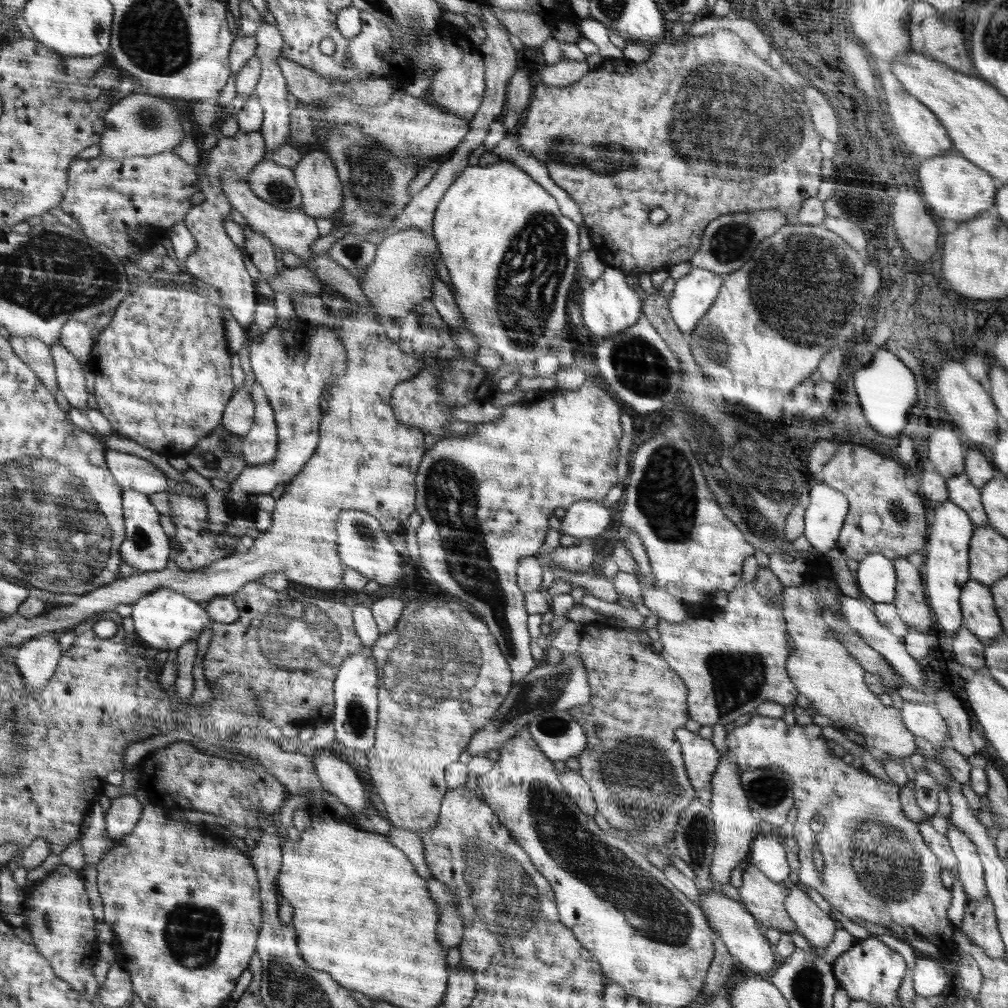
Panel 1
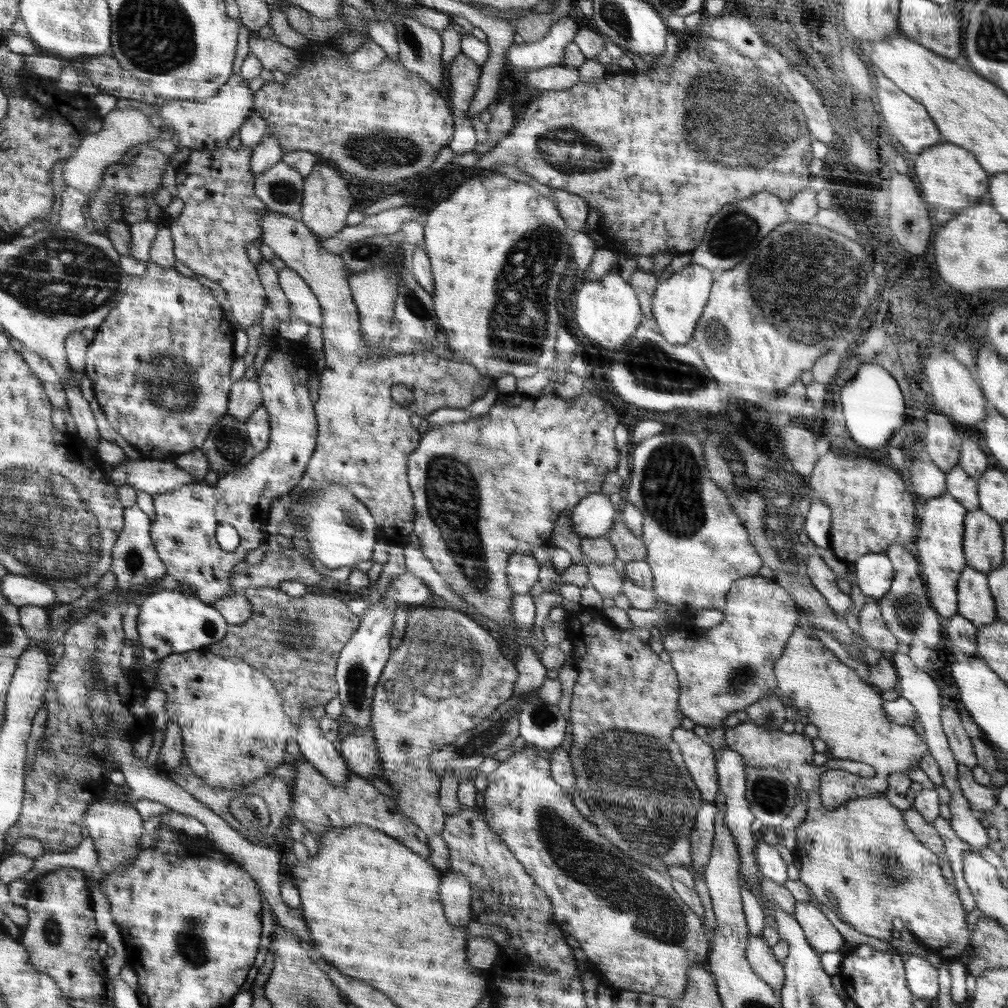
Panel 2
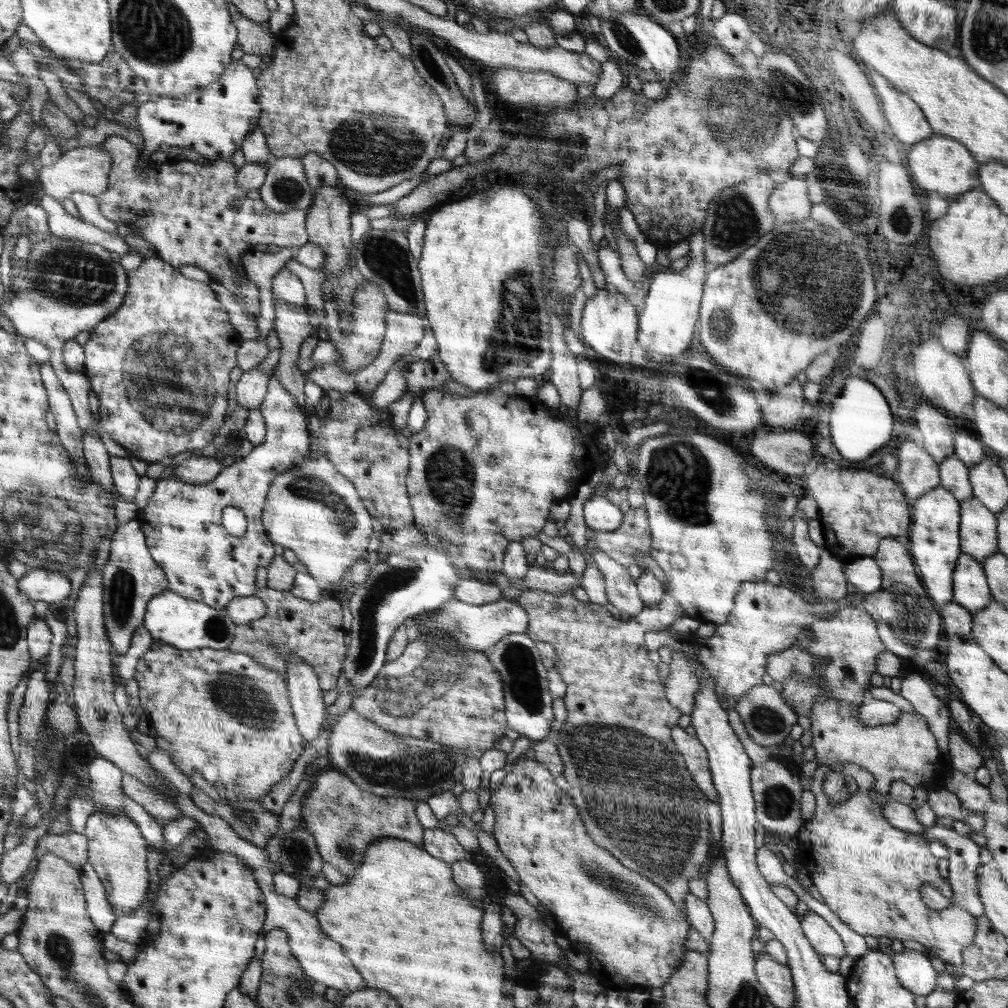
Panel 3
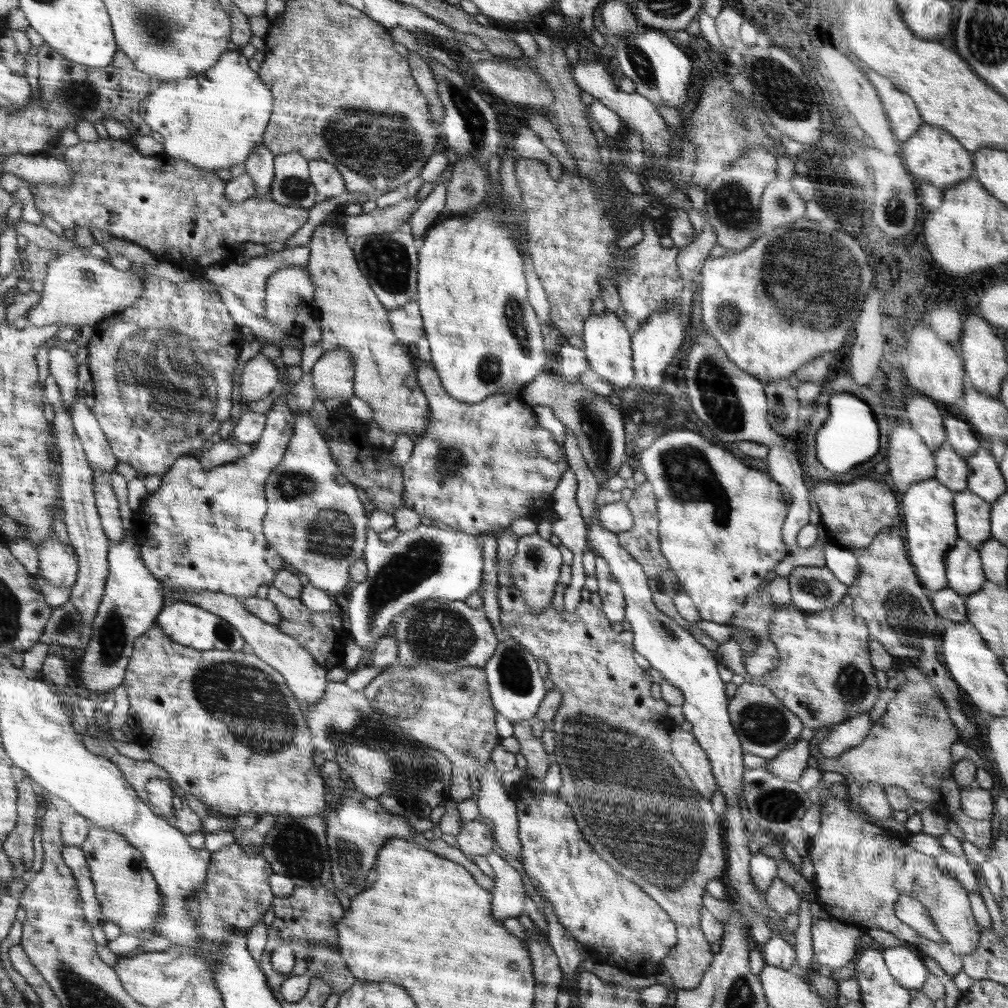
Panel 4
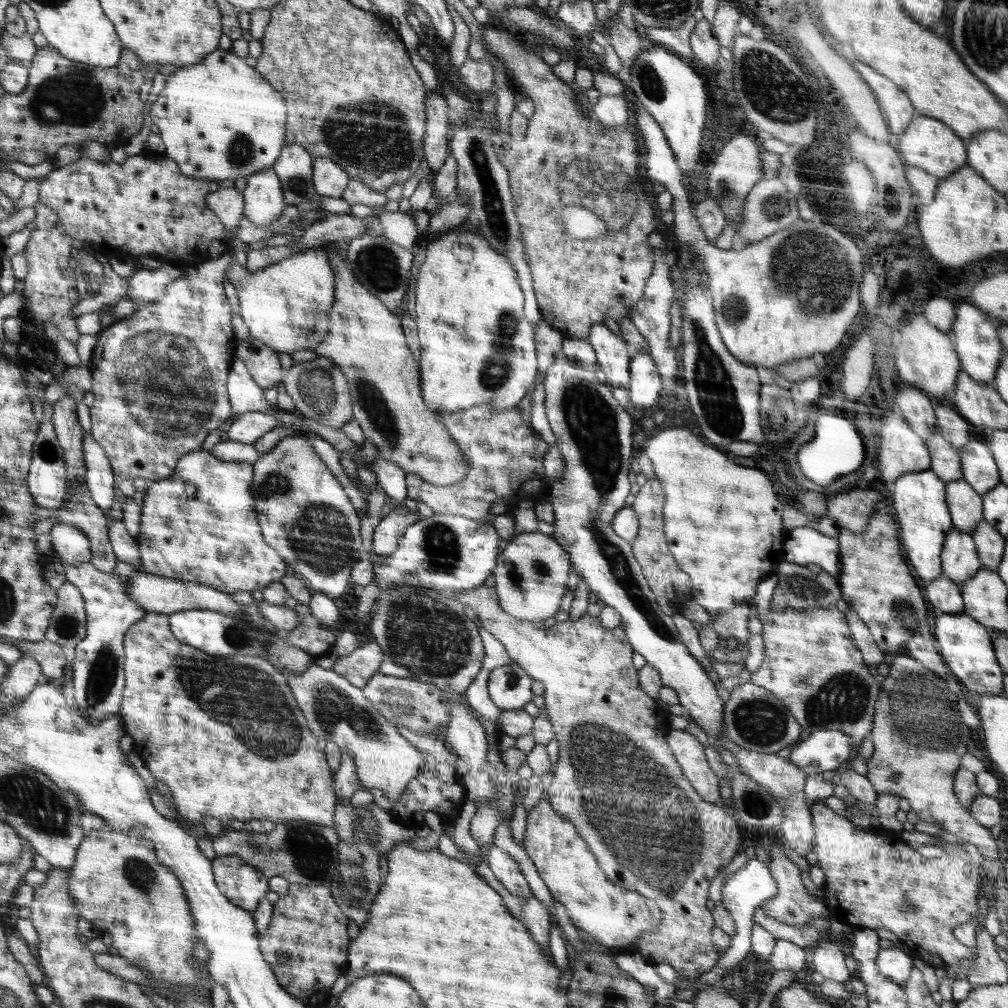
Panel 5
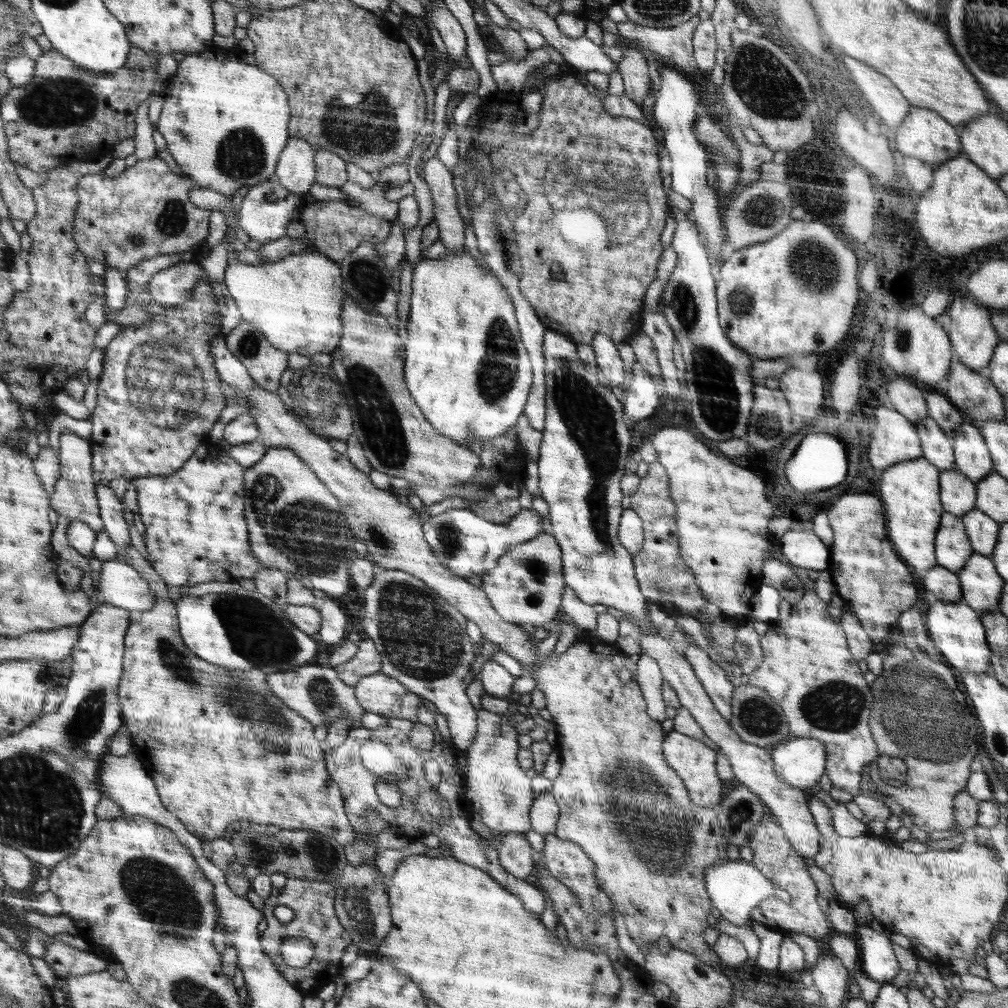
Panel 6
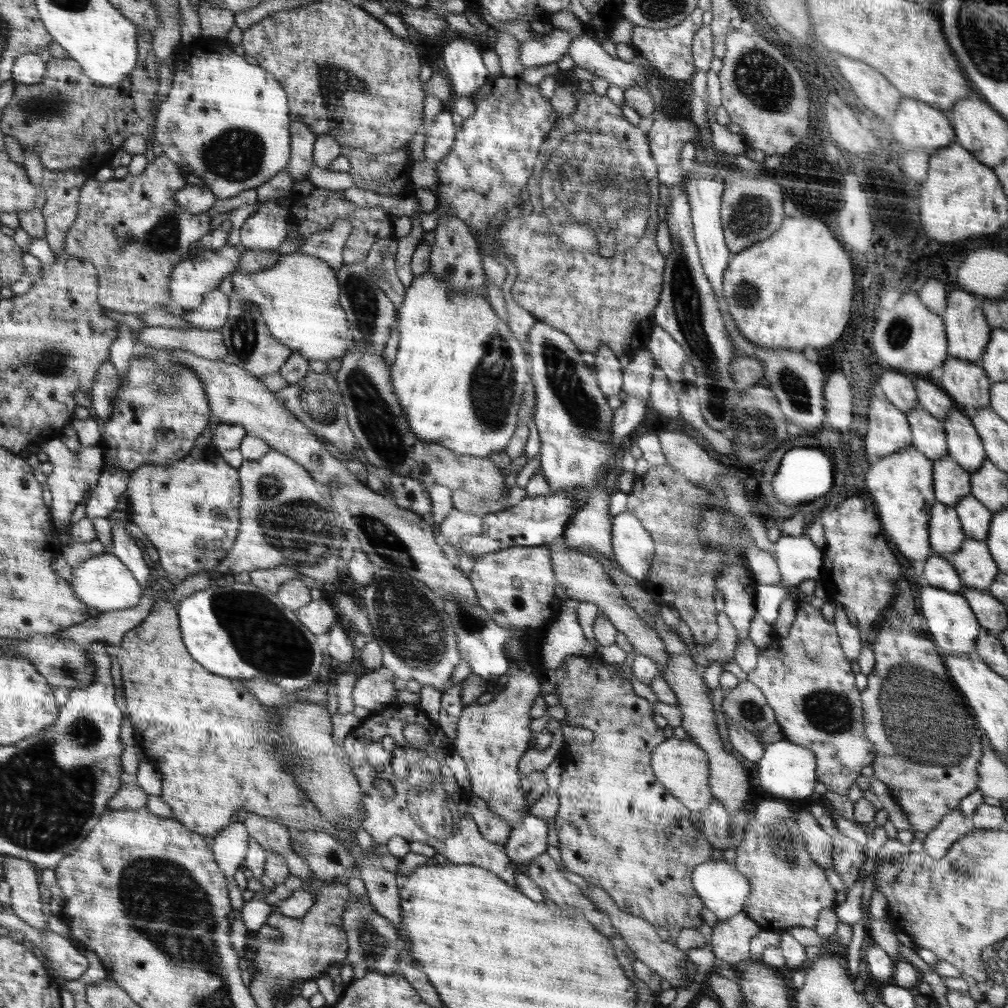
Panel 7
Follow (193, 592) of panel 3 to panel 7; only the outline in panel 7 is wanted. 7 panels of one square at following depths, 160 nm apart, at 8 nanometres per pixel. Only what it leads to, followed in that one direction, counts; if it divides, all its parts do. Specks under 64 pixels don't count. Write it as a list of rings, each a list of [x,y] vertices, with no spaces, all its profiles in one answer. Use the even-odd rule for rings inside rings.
[[[193,448],[190,455],[176,463],[146,464],[130,473],[125,492],[130,496],[128,517],[137,524],[142,533],[154,545],[159,554],[159,564],[172,584],[185,582],[187,578],[201,572],[209,572],[218,568],[226,555],[233,548],[239,530],[239,506],[241,501],[241,484],[238,470],[228,466],[216,448]],[[217,512],[219,515],[217,516]],[[197,540],[204,540],[206,548],[198,548]],[[214,540],[222,542],[217,548]]]

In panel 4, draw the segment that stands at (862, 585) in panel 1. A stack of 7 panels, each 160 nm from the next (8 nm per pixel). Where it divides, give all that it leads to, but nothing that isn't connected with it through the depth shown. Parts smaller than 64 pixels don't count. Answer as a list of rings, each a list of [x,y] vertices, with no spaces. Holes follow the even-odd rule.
[[[826,542],[823,552],[825,567],[828,567],[842,584],[850,586],[855,578],[858,578],[861,568],[850,550],[838,548],[832,542]]]

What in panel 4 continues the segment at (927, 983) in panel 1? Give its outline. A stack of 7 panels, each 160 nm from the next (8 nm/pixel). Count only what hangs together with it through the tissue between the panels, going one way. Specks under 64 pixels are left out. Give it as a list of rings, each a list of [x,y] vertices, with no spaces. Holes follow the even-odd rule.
[[[902,946],[888,948],[882,952],[886,966],[900,986],[913,993],[922,989],[929,971],[918,953]]]

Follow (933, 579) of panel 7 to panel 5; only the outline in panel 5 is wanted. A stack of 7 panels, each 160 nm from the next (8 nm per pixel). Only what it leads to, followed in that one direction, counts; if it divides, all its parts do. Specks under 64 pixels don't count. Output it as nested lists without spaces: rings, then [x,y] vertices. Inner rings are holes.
[[[941,574],[926,584],[926,596],[937,611],[960,614],[964,611],[961,589],[960,584]]]

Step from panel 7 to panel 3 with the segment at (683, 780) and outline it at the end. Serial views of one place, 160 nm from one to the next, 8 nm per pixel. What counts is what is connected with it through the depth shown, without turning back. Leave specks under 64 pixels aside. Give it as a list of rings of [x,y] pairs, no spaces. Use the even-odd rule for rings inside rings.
[[[678,725],[671,729],[671,737],[684,759],[688,772],[709,801],[717,802],[718,793],[713,785],[707,750],[702,743]]]

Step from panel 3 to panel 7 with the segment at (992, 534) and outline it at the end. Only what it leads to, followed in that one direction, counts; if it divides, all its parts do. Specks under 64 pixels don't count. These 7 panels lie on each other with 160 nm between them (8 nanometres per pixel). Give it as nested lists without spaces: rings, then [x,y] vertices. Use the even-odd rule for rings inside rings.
[[[949,455],[934,460],[932,472],[936,501],[955,507],[965,496],[971,494],[970,473]]]

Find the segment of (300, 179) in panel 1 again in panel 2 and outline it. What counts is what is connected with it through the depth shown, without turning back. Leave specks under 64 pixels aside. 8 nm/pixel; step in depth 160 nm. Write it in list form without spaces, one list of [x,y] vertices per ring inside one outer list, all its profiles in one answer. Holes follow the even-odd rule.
[[[316,163],[310,175],[304,177],[303,198],[301,202],[302,222],[318,237],[333,237],[346,226],[346,218],[356,206],[353,188],[344,183],[334,168]]]

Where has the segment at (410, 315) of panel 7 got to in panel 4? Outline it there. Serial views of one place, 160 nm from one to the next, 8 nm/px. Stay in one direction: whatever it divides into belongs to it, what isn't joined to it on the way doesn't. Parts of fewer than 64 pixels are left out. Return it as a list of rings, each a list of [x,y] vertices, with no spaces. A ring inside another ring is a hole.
[[[484,205],[469,214],[435,223],[419,243],[416,302],[423,320],[424,337],[428,339],[431,362],[444,392],[458,402],[478,404],[494,394],[519,395],[525,384],[547,370],[542,324],[526,298],[525,260],[516,238],[508,210]]]

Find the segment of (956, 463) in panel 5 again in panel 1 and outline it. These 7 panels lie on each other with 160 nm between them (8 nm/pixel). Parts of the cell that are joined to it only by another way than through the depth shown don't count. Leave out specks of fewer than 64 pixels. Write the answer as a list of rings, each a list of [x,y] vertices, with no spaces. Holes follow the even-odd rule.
[[[960,474],[946,482],[949,500],[965,510],[975,526],[988,525],[987,514],[983,509],[981,492],[971,483],[966,474]]]

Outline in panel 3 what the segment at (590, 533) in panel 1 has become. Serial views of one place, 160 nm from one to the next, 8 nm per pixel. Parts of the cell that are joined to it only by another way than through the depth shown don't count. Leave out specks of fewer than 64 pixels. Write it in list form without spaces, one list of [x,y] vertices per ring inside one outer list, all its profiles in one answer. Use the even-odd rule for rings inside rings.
[[[604,495],[590,497],[584,503],[583,514],[587,526],[594,532],[613,531],[620,526],[624,518],[618,507],[618,500]]]

